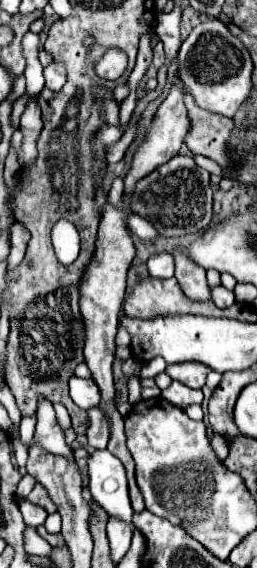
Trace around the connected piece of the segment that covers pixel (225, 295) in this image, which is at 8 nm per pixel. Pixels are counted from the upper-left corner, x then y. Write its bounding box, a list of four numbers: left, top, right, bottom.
[212,287,234,309]

